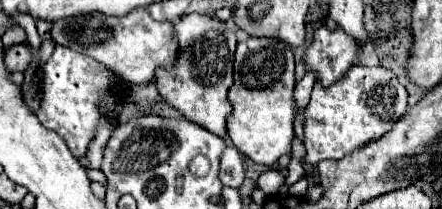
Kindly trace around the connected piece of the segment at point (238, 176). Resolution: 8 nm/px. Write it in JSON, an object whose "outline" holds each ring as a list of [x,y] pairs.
{"outline":[[[229,145],[229,157],[221,157],[221,173],[219,173],[223,185],[231,185],[231,187],[239,187],[245,179],[245,169],[241,163],[241,155],[239,151]]]}

